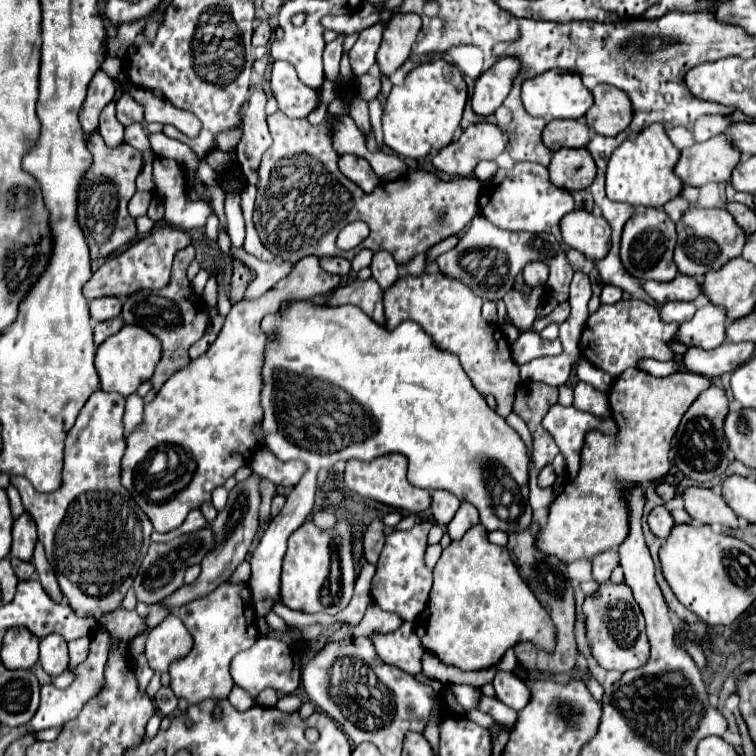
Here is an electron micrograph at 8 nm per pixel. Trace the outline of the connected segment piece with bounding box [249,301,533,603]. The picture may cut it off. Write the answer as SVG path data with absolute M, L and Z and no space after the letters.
M293 301L287 309L281 309L277 315L267 315L263 319L263 331L267 331L267 335L271 337L271 343L267 345L267 357L265 357L265 365L263 365L263 393L261 393L261 405L265 411L265 419L263 419L263 429L265 429L265 445L283 461L289 459L299 459L305 461L309 471L303 475L303 479L297 483L297 487L287 495L287 503L281 509L281 513L271 521L271 525L265 529L257 549L251 555L251 581L249 581L249 589L251 589L251 597L261 601L261 599L273 599L275 603L279 603L279 575L281 575L281 559L287 551L287 537L297 531L305 519L311 515L313 507L315 507L315 491L317 491L317 471L319 469L329 469L333 467L335 461L339 459L361 459L361 461L371 461L375 457L387 455L387 453L403 453L409 459L409 481L415 487L433 491L433 489L445 489L451 491L455 497L459 497L461 501L469 501L479 509L481 515L481 523L485 525L485 529L489 531L505 531L505 533L513 533L513 531L525 531L531 527L531 505L529 505L529 455L527 455L527 447L523 443L523 439L517 435L515 429L511 429L505 419L501 415L497 415L493 409L489 409L489 405L485 403L483 395L473 387L471 379L467 377L467 373L463 371L459 359L455 355L451 355L449 351L439 351L431 337L427 337L427 333L413 321L405 321L401 323L397 329L387 331L381 325L375 325L375 321L371 321L359 307L355 305L339 305L339 307L325 307L325 305L315 305L311 301Z

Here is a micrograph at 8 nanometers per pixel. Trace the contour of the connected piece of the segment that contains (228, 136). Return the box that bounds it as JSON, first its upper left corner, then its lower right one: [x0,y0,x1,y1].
[217,129,241,151]

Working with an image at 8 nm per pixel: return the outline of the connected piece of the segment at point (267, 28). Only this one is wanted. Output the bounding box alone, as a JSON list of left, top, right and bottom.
[253,23,272,46]

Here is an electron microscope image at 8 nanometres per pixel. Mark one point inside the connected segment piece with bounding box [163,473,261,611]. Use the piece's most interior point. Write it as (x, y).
(235, 526)

